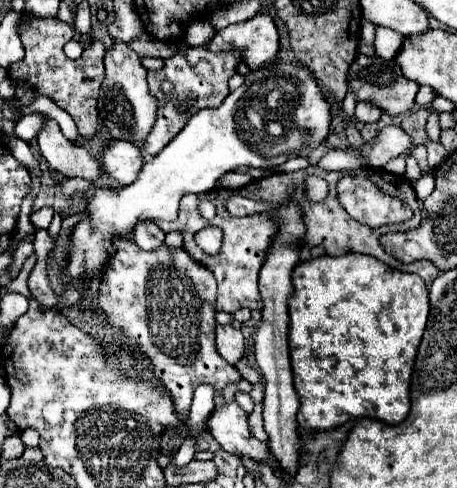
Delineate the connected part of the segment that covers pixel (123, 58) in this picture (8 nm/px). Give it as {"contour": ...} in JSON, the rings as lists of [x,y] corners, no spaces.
{"contour":[[[115,42],[113,48],[105,52],[105,80],[101,84],[101,96],[97,104],[99,114],[113,138],[137,144],[141,152],[143,152],[147,134],[153,128],[153,120],[157,120],[157,100],[153,100],[145,76],[147,76],[147,70],[141,66],[139,56],[127,44]]]}

